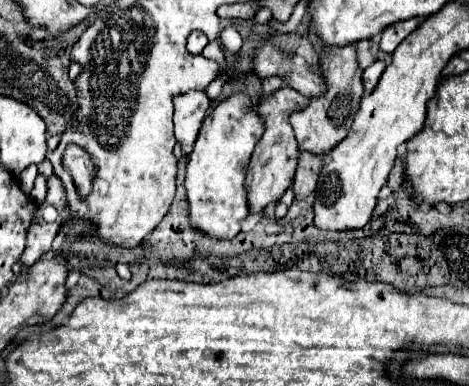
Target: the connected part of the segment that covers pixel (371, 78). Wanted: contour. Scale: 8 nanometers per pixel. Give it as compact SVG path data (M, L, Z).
M377 60L377 62L373 62L369 68L365 68L365 72L363 72L365 92L371 92L371 90L375 88L375 84L377 84L379 76L383 74L383 70L385 70L385 62L381 62L381 60Z

